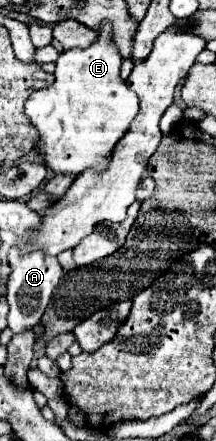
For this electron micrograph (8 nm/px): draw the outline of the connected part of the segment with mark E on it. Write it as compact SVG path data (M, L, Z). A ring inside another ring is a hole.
M103 20L97 32L97 40L85 50L67 50L57 60L55 82L45 90L37 90L25 102L25 114L29 116L31 124L39 130L39 150L43 152L43 162L57 174L81 174L85 168L99 168L107 166L113 146L117 140L127 132L131 120L139 112L137 94L129 90L127 82L121 78L121 54L117 44L113 42L113 30L109 20Z

